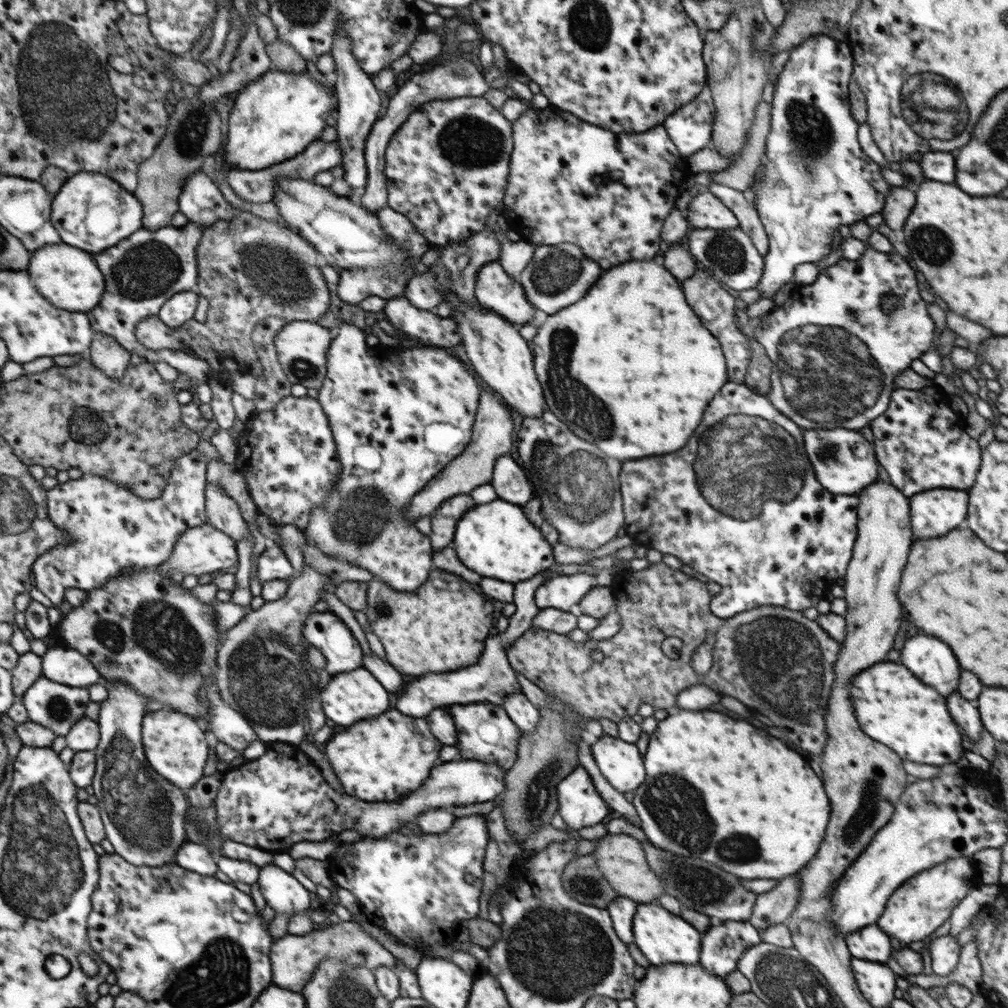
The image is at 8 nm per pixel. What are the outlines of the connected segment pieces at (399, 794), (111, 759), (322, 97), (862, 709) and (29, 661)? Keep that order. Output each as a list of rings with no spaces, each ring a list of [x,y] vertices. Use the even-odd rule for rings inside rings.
[[[386,710],[376,718],[356,722],[326,744],[328,760],[344,790],[366,802],[402,800],[422,788],[430,770],[438,764],[440,750],[442,744],[438,744],[424,718],[404,716],[398,710]]]
[[[106,681],[108,698],[100,705],[99,725],[100,740],[95,749],[95,775],[92,782],[94,788],[94,804],[98,807],[108,840],[115,848],[115,853],[125,857],[130,864],[138,866],[164,866],[177,862],[177,851],[188,840],[188,804],[182,792],[166,778],[162,778],[145,756],[141,737],[141,723],[146,712],[144,707],[148,697],[141,696],[125,683],[110,685]]]
[[[272,69],[248,83],[237,94],[234,106],[229,114],[229,127],[224,153],[221,155],[227,169],[246,169],[260,171],[272,165],[285,162],[300,154],[312,141],[318,139],[328,126],[328,118],[335,117],[338,109],[338,97],[335,89],[328,89],[316,78],[312,79],[309,71],[294,72]]]
[[[892,662],[874,664],[874,668],[854,678],[850,694],[862,730],[870,738],[890,746],[898,757],[902,756],[903,762],[908,760],[946,769],[953,768],[964,755],[962,732],[946,708],[946,698],[922,684],[908,668]]]
[[[30,650],[26,652],[26,654],[20,655],[18,663],[10,671],[12,676],[13,696],[23,696],[36,683],[36,681],[43,676],[42,658]]]

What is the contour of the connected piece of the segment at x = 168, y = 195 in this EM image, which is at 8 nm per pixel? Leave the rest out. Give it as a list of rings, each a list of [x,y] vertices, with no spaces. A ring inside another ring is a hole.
[[[180,92],[178,103],[172,108],[168,130],[150,160],[141,164],[140,182],[133,192],[144,209],[145,230],[156,231],[172,224],[173,217],[180,212],[179,202],[186,182],[194,172],[201,170],[205,158],[222,146],[221,124],[222,112],[216,110],[214,102],[200,104],[196,98],[190,100]]]

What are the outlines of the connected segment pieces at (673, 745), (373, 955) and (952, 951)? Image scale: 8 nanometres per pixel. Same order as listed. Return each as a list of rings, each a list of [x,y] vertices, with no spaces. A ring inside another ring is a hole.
[[[676,709],[672,712],[678,712],[678,714],[672,714],[672,716],[668,715],[668,718],[658,721],[656,731],[650,735],[648,752],[646,752],[646,754],[643,756],[643,764],[644,768],[646,768],[646,778],[644,779],[644,782],[638,788],[636,788],[634,792],[634,799],[632,800],[636,812],[639,814],[641,829],[646,834],[647,840],[661,850],[674,852],[674,855],[686,856],[686,858],[700,858],[700,860],[706,860],[706,862],[710,862],[710,864],[716,864],[718,868],[722,868],[722,870],[726,870],[726,872],[730,872],[730,874],[736,874],[736,876],[740,876],[740,878],[748,880],[754,880],[754,878],[772,878],[780,880],[782,878],[789,877],[790,875],[798,874],[798,870],[800,870],[800,868],[802,868],[802,866],[804,866],[804,864],[806,864],[806,862],[808,862],[808,860],[810,860],[810,858],[816,854],[816,850],[820,848],[820,842],[822,842],[822,838],[824,838],[824,830],[826,830],[826,824],[828,824],[828,816],[830,816],[830,800],[828,796],[826,796],[826,790],[822,788],[822,784],[824,784],[823,780],[818,778],[818,776],[812,772],[812,768],[806,764],[806,760],[804,760],[800,754],[792,752],[792,750],[790,750],[786,744],[782,744],[778,738],[770,736],[768,732],[764,732],[764,730],[756,730],[756,726],[752,726],[752,724],[748,724],[748,722],[734,720],[734,718],[726,716],[726,714],[712,712],[712,710],[702,710],[702,712],[688,712],[688,710]]]
[[[342,921],[323,929],[314,929],[303,935],[288,935],[277,939],[270,948],[272,983],[286,990],[301,992],[304,985],[317,972],[318,966],[326,960],[334,958],[348,967],[358,967],[374,971],[379,967],[390,968],[400,974],[399,962],[392,953],[384,948],[370,933],[366,932],[356,921]]]
[[[950,934],[932,940],[930,958],[932,959],[933,972],[942,977],[950,975],[958,963],[960,951],[962,951],[962,947],[958,944],[956,937]]]

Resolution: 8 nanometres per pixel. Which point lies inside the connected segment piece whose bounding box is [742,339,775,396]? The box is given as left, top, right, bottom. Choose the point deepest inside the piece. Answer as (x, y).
(758, 376)

